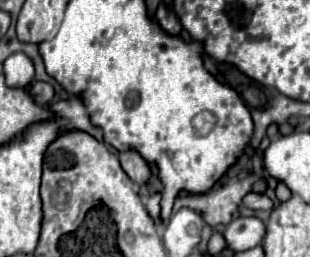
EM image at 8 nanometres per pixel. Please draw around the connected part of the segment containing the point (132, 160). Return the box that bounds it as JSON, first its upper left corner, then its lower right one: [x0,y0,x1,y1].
[119,151,149,185]

